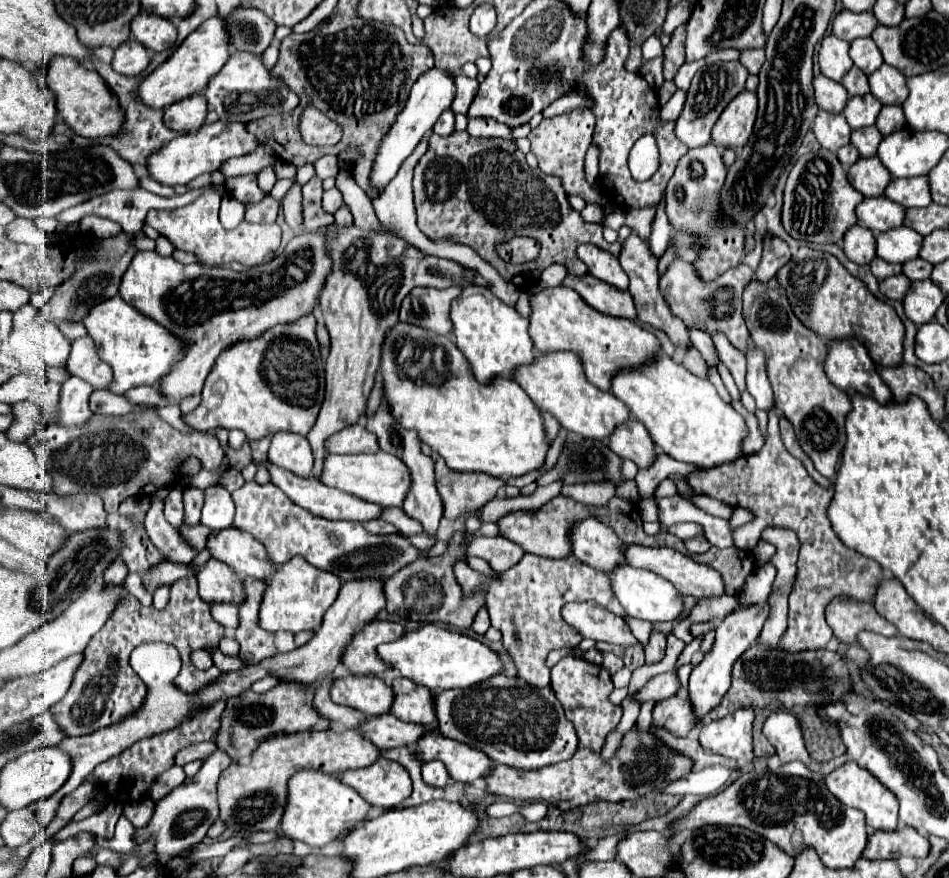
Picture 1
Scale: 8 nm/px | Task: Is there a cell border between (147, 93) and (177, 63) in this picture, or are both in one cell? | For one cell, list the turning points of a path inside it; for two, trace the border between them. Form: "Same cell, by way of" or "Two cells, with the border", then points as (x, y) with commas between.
Same cell, by way of (160, 76)

